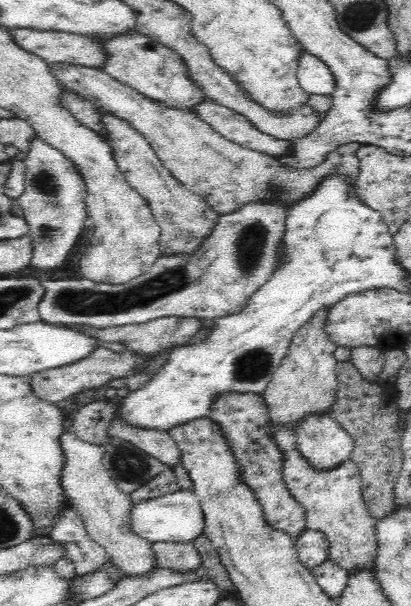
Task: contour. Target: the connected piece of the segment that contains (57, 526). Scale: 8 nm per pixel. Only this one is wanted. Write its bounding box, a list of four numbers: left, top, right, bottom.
[48,506,110,575]

